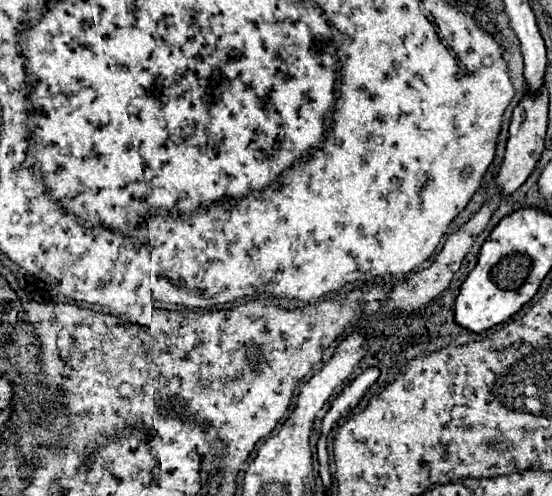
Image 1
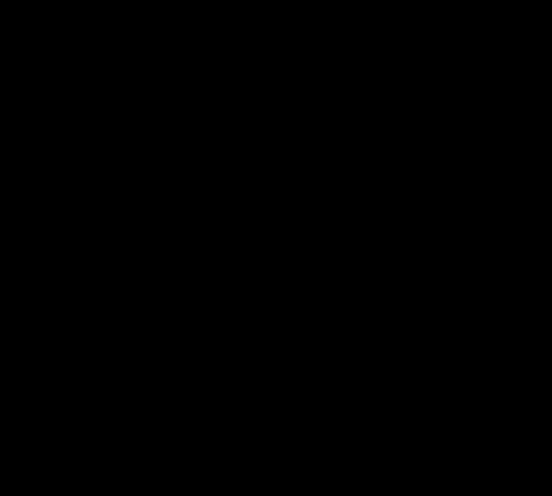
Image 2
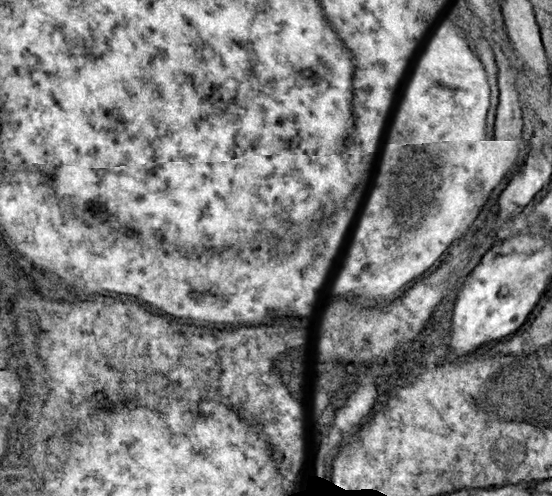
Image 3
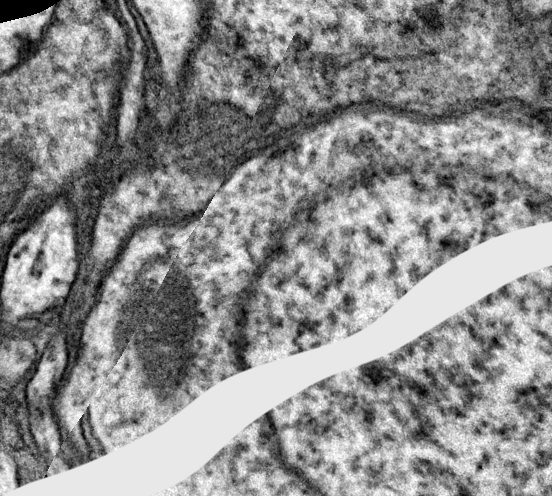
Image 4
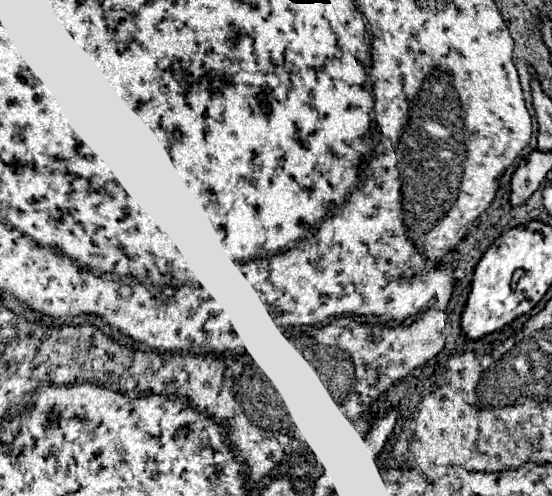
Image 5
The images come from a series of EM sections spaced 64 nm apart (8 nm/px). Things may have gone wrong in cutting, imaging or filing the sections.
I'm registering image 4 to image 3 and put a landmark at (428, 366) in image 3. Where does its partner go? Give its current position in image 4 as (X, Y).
(80, 185)

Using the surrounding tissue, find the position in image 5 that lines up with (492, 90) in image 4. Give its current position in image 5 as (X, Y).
(34, 326)

